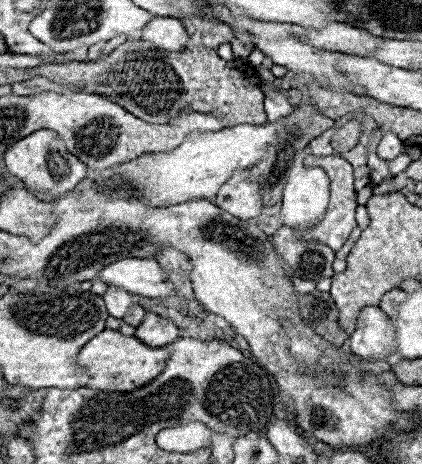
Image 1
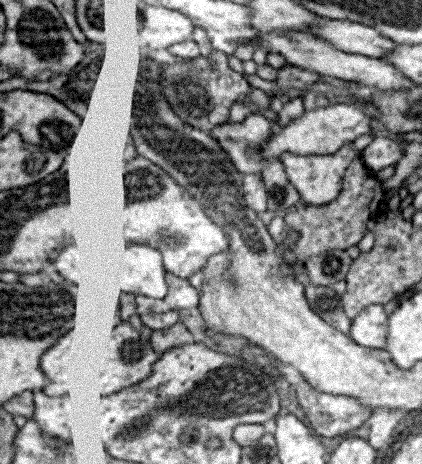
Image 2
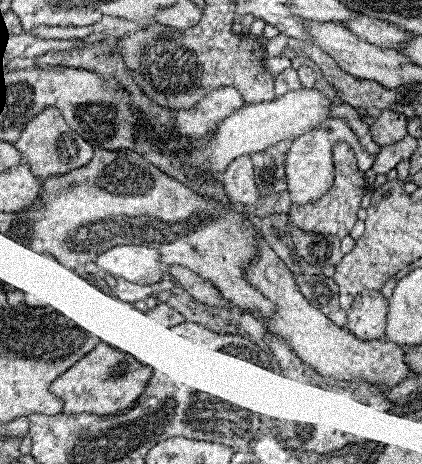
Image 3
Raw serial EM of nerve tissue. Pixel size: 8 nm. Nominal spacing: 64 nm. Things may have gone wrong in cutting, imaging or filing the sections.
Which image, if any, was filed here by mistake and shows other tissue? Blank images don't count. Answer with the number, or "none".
none

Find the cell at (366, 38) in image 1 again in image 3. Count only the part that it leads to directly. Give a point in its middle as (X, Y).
(307, 2)

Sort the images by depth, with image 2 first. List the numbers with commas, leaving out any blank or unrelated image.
2, 3, 1

